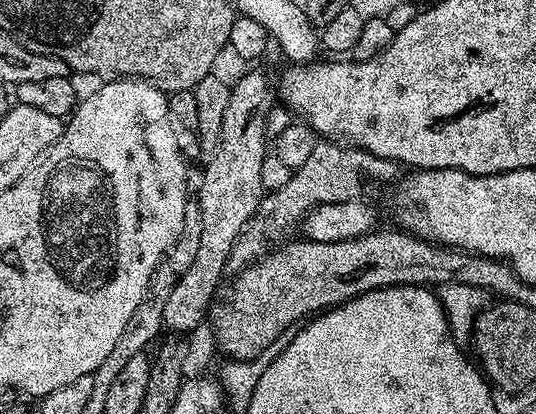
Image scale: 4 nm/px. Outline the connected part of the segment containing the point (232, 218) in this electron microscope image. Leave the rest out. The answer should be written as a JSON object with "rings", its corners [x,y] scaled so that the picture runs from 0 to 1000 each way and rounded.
{"rings":[[[489,171],[448,184],[444,203],[429,213],[407,357],[382,396],[384,415],[366,473],[373,505],[373,592],[366,599],[366,623],[351,640],[351,659],[328,679],[328,698],[313,708],[313,727],[306,727],[302,787],[312,802],[347,804],[340,800],[362,800],[386,778],[392,734],[410,703],[407,681],[425,655],[433,597],[481,512],[493,473],[485,399],[493,399],[500,372],[496,285],[513,239],[507,191]]]}

